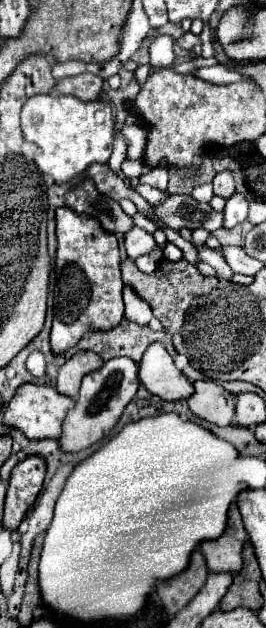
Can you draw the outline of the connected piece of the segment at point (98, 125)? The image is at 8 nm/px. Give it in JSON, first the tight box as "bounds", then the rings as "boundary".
{"bounds":[20,95,114,183],"boundary":[[[34,95],[20,113],[22,133],[26,141],[40,147],[36,165],[42,173],[54,177],[56,183],[68,183],[86,171],[92,163],[108,163],[114,143],[114,117],[108,101],[80,101],[72,95]]]}

